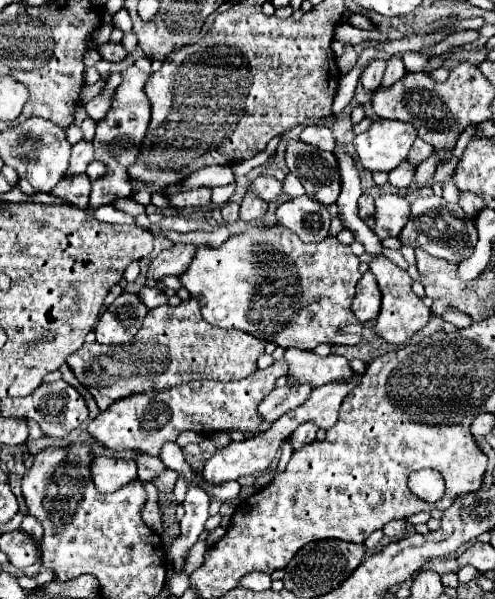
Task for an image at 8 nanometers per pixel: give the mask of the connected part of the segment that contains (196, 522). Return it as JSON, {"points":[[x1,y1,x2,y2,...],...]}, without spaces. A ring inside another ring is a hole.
{"points":[[190,484,186,490,186,498,182,502,186,514,180,520,180,536,166,548,166,554,172,560,174,572,182,572,188,550,198,542,198,536,204,530,204,522,208,520,208,504,210,504,210,498,202,490,202,486]]}

